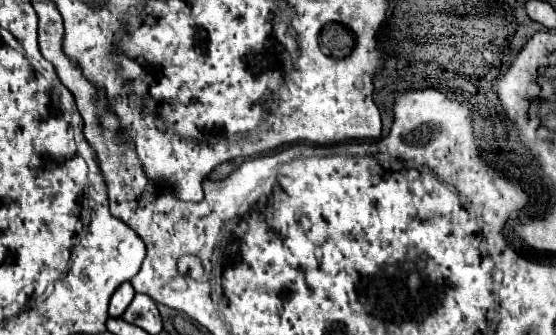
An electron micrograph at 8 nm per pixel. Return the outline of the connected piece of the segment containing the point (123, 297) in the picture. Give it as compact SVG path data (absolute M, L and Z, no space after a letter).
M122 283L110 299L110 309L108 309L110 317L122 317L122 313L126 311L126 307L134 299L134 295L136 295L134 287L130 283Z

